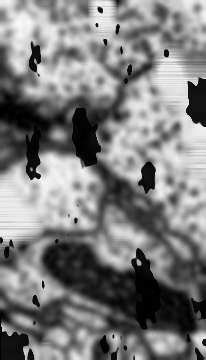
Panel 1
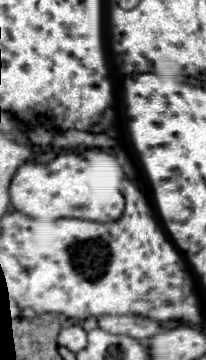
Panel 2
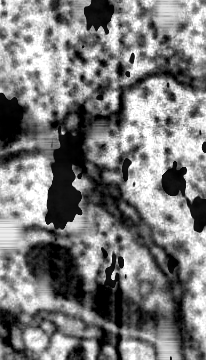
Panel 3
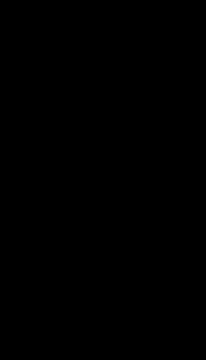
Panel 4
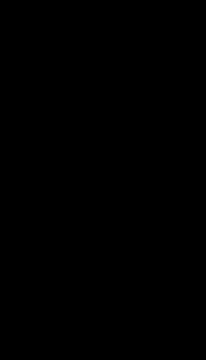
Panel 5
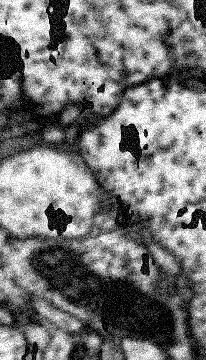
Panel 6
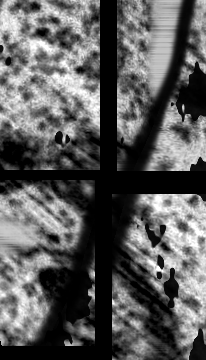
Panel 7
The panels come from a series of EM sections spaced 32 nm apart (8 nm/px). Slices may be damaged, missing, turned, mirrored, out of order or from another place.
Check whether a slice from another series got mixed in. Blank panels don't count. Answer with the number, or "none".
none

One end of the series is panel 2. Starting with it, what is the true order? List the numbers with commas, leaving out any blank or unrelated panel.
2, 7, 3, 1, 6

